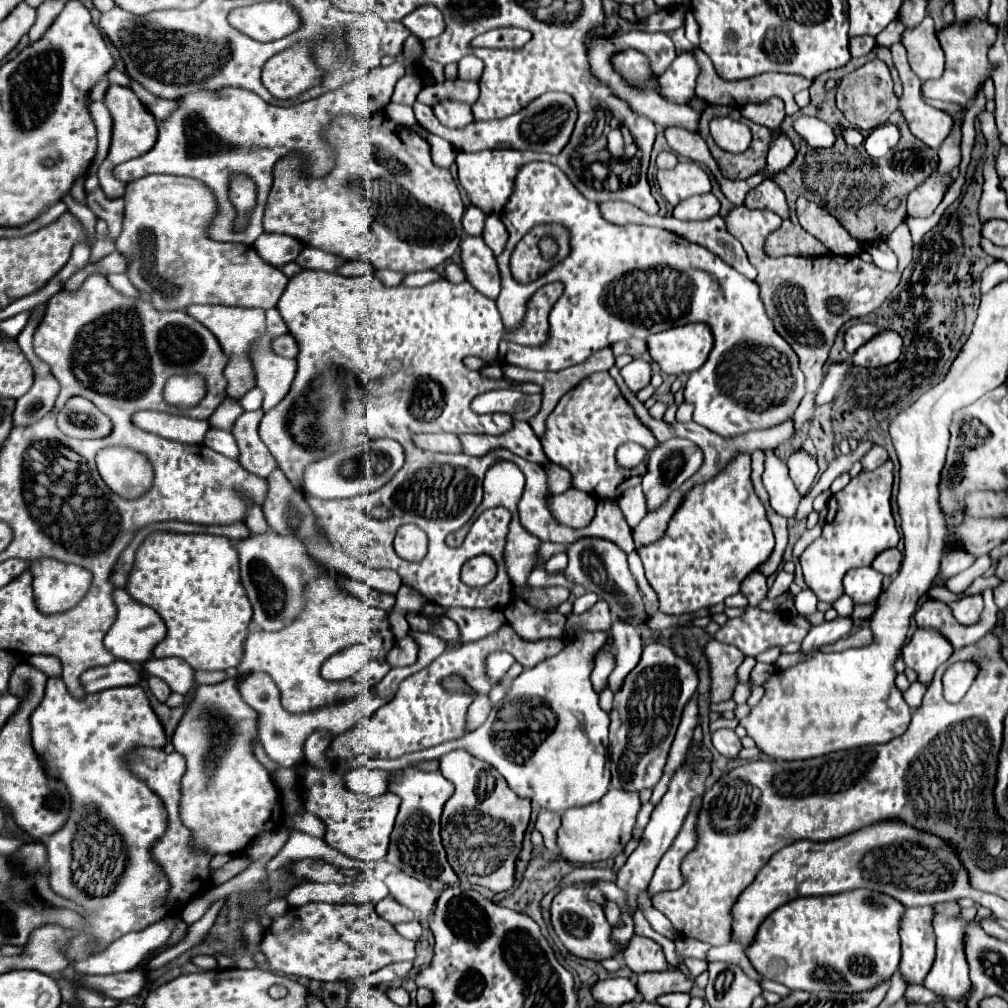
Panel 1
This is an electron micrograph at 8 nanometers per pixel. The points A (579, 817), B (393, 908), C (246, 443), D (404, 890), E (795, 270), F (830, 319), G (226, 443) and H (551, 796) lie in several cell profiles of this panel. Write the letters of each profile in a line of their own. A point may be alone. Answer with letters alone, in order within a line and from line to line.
A
B
C
D
E F
G
H

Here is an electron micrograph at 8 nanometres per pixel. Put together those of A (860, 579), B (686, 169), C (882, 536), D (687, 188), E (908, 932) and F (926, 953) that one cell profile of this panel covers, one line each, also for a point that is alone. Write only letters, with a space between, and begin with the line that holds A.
A
B D
C
E F

